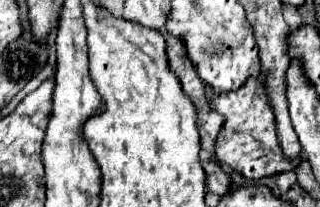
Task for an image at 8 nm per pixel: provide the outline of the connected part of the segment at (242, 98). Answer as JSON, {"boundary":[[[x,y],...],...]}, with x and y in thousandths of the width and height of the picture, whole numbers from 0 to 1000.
{"boundary":[[[828,353],[803,372],[778,372],[772,401],[741,440],[691,449],[659,498],[659,517],[678,546],[709,565],[697,604],[697,643],[684,643],[684,681],[672,691],[672,739],[691,797],[709,797],[716,816],[747,826],[772,865],[822,865],[884,826],[909,826],[947,778],[947,758],[941,768],[891,758],[866,691],[859,556],[853,556],[853,517],[828,430]]]}

